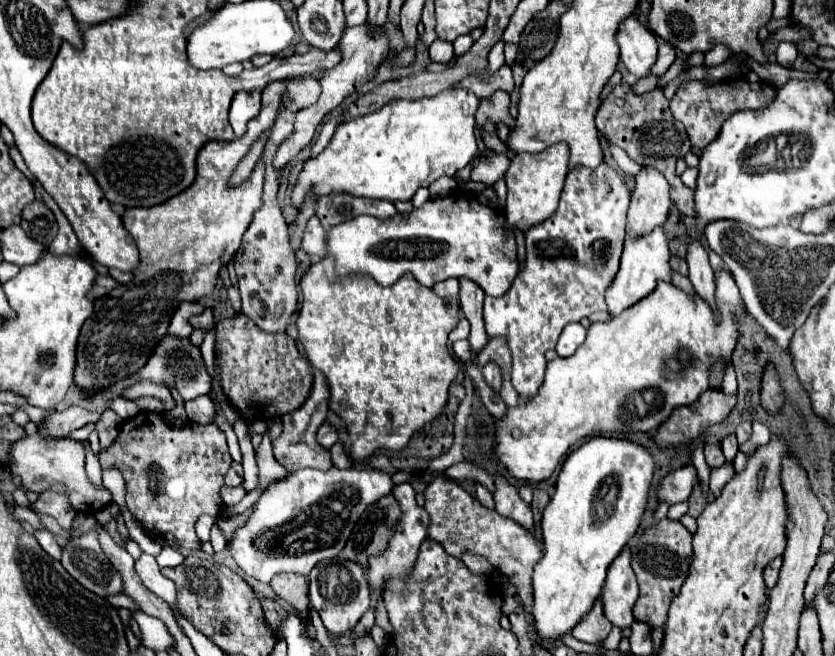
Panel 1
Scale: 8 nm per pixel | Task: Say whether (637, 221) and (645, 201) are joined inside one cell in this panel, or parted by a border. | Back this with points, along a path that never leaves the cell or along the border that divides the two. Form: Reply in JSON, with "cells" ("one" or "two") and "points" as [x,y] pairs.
{"cells":"one","points":[[643,211]]}

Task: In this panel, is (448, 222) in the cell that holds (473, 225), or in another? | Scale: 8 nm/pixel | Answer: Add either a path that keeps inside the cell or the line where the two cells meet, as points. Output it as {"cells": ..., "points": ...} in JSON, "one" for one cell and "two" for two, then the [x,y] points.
{"cells":"one","points":[[461,223]]}

